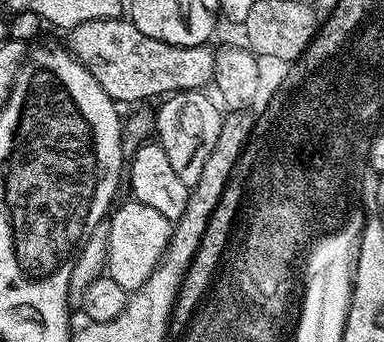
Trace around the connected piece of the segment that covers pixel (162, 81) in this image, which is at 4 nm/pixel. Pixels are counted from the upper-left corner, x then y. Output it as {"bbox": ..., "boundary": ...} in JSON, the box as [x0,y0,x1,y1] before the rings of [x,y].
{"bbox":[68,17,216,104],"boundary":[[[125,17],[88,20],[69,31],[68,38],[70,53],[96,76],[100,88],[104,88],[114,101],[137,104],[145,98],[158,100],[177,94],[179,90],[201,91],[214,82],[216,54],[209,50],[209,45],[173,46],[164,40],[144,36],[144,32]]]}

